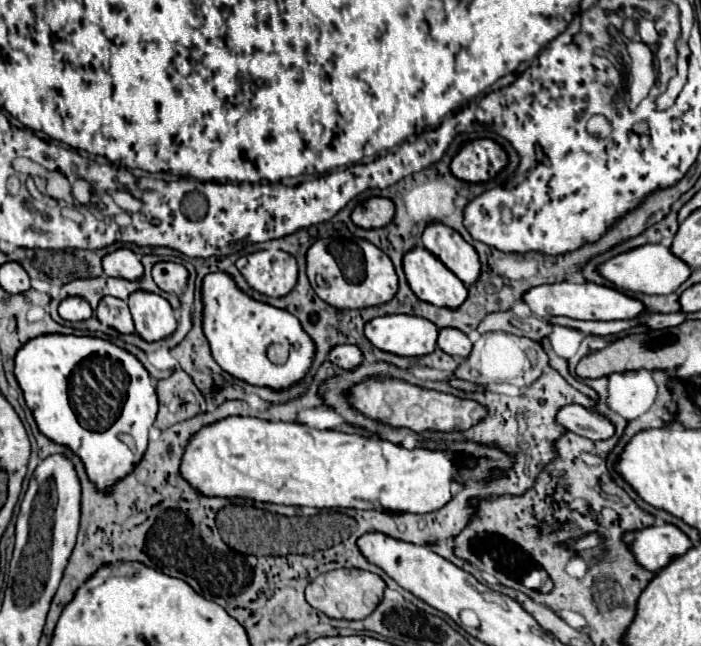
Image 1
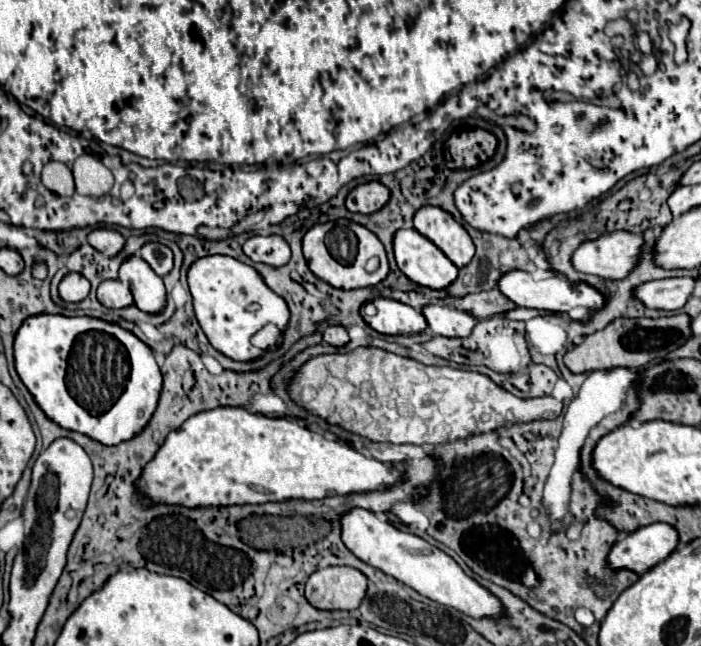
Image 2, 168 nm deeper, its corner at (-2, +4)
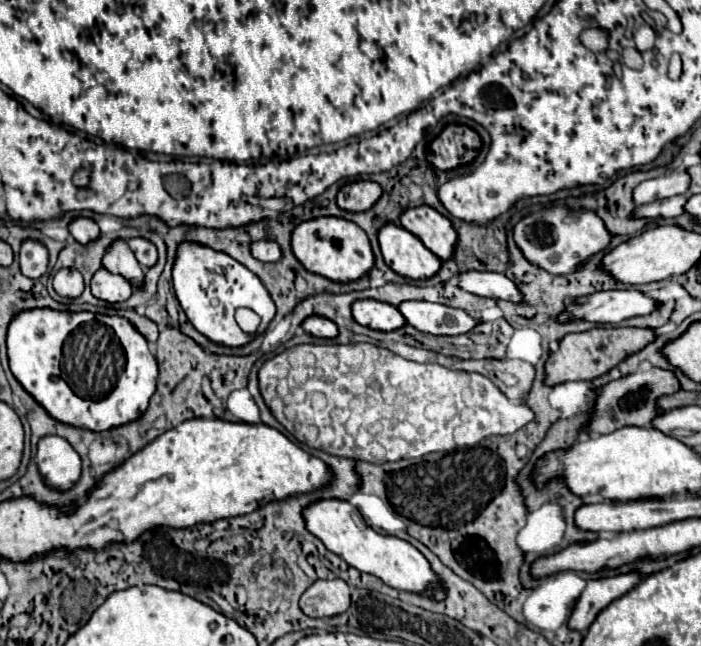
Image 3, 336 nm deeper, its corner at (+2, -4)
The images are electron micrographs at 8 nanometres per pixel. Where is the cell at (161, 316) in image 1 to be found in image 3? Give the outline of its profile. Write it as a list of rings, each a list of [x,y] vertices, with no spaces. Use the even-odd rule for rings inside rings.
[[[113,240],[109,248],[103,254],[103,268],[109,268],[109,272],[117,272],[125,276],[133,286],[143,284],[143,268],[137,262],[135,254],[131,252],[127,240]]]

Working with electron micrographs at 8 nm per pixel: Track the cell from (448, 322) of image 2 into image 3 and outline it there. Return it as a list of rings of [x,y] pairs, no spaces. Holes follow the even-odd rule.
[[[425,300],[401,302],[397,310],[403,314],[407,324],[419,332],[429,332],[435,336],[457,336],[461,332],[469,332],[469,328],[473,328],[473,320],[481,320],[463,310]]]

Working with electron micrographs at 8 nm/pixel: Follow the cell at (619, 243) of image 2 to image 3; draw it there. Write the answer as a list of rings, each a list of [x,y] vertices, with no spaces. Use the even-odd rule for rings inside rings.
[[[547,206],[543,210],[525,214],[513,226],[513,240],[531,264],[551,274],[567,274],[573,272],[583,260],[607,250],[611,234],[593,210],[569,212],[565,206]]]

